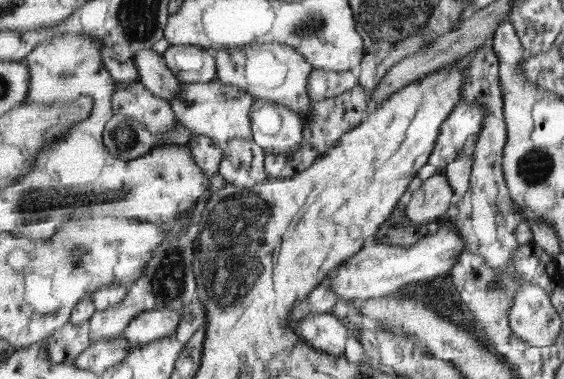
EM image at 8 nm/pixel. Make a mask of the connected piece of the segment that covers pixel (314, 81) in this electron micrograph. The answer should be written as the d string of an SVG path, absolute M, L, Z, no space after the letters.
M314 69L308 79L308 94L312 101L321 101L352 91L359 83L357 71L336 72L328 69Z

